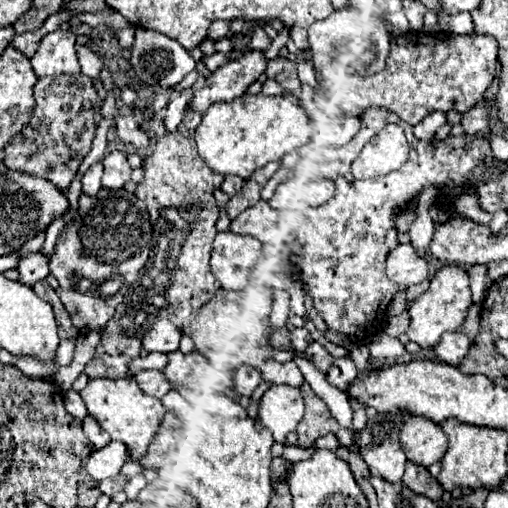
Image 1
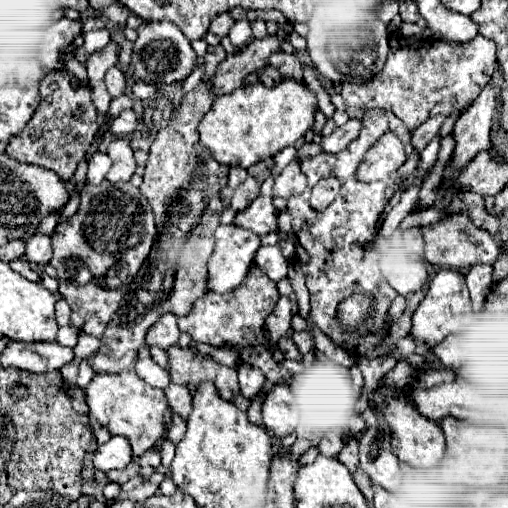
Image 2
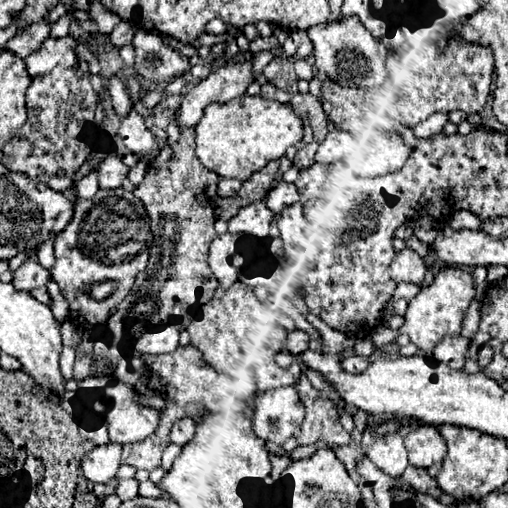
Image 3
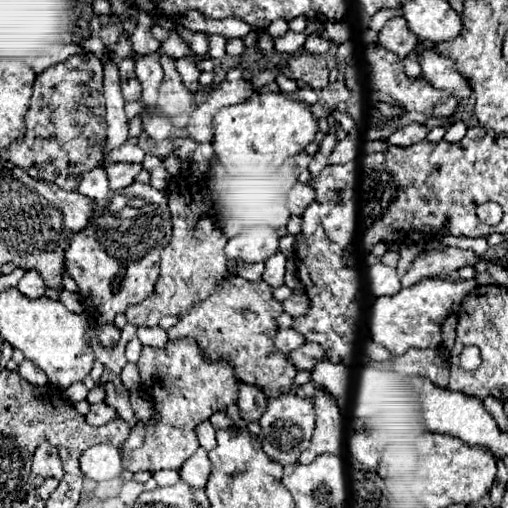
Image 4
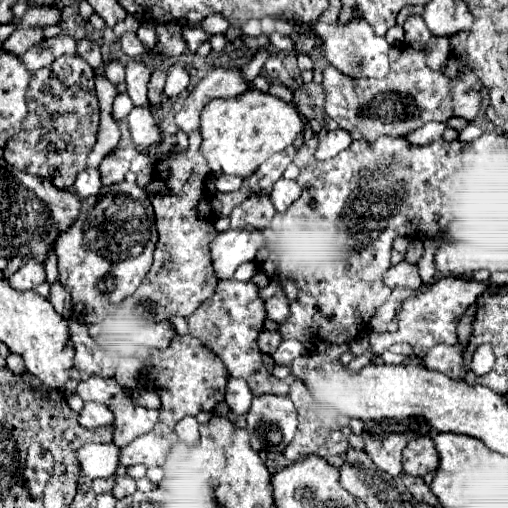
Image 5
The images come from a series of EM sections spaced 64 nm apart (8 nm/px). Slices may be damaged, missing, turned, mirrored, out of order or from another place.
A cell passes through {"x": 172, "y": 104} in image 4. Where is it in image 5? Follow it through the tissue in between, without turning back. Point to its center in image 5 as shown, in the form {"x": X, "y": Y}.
{"x": 156, "y": 84}

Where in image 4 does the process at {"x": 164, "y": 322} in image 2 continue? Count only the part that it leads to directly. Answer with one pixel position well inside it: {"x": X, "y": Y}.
{"x": 150, "y": 336}

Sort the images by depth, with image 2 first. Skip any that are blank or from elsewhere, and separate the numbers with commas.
2, 1, 3, 5, 4

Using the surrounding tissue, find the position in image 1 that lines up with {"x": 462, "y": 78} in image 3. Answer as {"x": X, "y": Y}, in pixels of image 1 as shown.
{"x": 461, "y": 78}

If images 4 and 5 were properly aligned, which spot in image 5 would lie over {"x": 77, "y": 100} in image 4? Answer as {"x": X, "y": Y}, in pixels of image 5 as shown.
{"x": 68, "y": 100}

